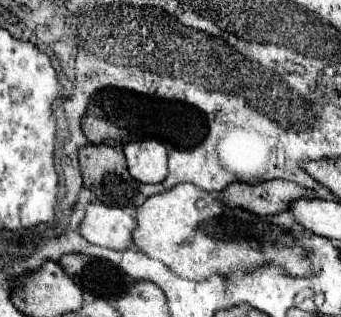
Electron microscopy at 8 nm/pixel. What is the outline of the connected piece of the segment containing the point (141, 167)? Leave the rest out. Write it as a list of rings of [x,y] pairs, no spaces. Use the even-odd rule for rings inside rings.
[[[157,140],[129,142],[125,158],[129,174],[143,184],[159,184],[167,178],[167,150]]]

